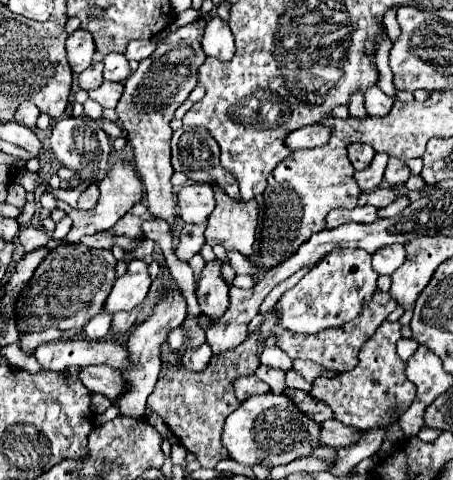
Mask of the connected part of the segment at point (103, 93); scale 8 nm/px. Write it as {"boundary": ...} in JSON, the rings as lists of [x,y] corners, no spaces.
{"boundary":[[[102,81],[102,85],[96,87],[96,89],[90,89],[88,95],[90,95],[90,99],[98,101],[102,107],[112,107],[114,109],[116,103],[118,103],[118,99],[120,99],[120,95],[122,95],[122,91],[124,91],[122,83]]]}

